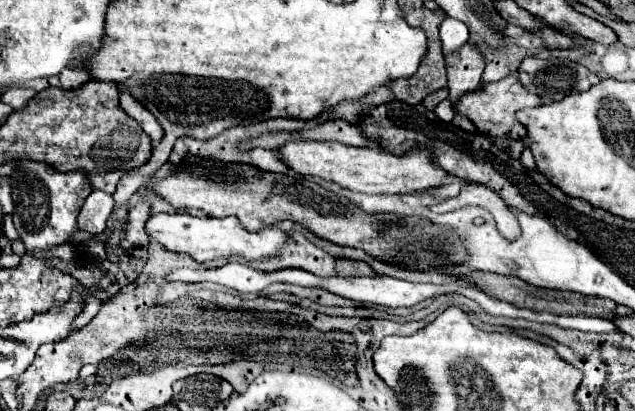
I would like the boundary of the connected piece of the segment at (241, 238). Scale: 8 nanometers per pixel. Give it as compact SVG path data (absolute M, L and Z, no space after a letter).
M175 213L175 215L155 215L149 217L145 231L151 239L165 245L165 249L175 253L187 253L195 261L211 261L219 257L243 257L245 261L263 261L277 255L281 247L285 247L291 239L289 235L279 227L267 227L263 231L251 233L247 231L237 217L225 217L225 219L213 219L213 217L193 217L189 213Z

